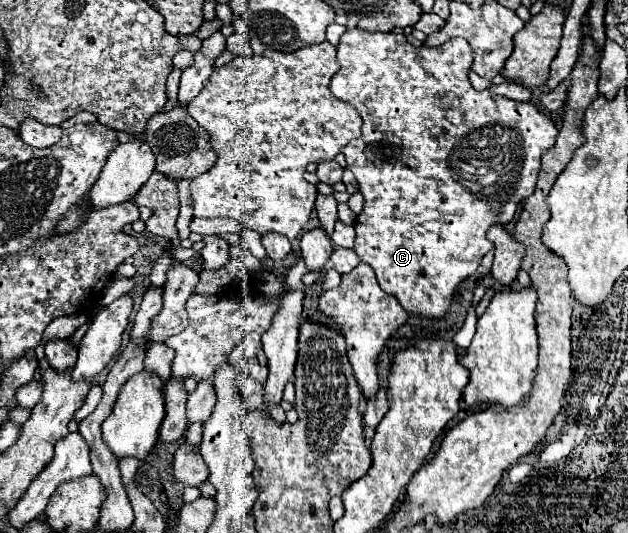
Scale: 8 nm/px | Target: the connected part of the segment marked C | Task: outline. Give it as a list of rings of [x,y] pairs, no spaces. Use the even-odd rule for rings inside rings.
[[[355,27],[355,29],[347,29],[343,33],[341,43],[337,47],[337,59],[341,63],[341,69],[331,79],[331,93],[335,97],[341,97],[343,101],[351,103],[363,119],[361,137],[357,141],[349,141],[349,145],[345,145],[345,149],[343,149],[347,167],[355,173],[355,177],[359,181],[359,191],[365,197],[365,207],[363,207],[361,215],[357,215],[357,221],[355,221],[357,237],[355,237],[353,251],[359,255],[359,259],[363,263],[373,267],[381,289],[385,293],[393,295],[407,313],[419,315],[425,319],[443,319],[451,307],[457,285],[463,279],[467,279],[469,275],[473,275],[477,271],[477,267],[481,265],[483,255],[493,249],[493,243],[485,237],[487,229],[493,225],[507,225],[509,221],[513,221],[519,203],[525,197],[529,197],[529,193],[533,193],[537,175],[541,169],[541,155],[545,153],[545,149],[553,147],[559,129],[555,129],[551,117],[545,115],[531,101],[529,103],[513,101],[503,95],[493,95],[489,89],[475,91],[469,81],[469,71],[473,65],[473,49],[463,37],[453,37],[439,47],[425,47],[425,45],[413,47],[405,35],[397,35],[391,31],[389,33],[365,31],[365,29]]]

